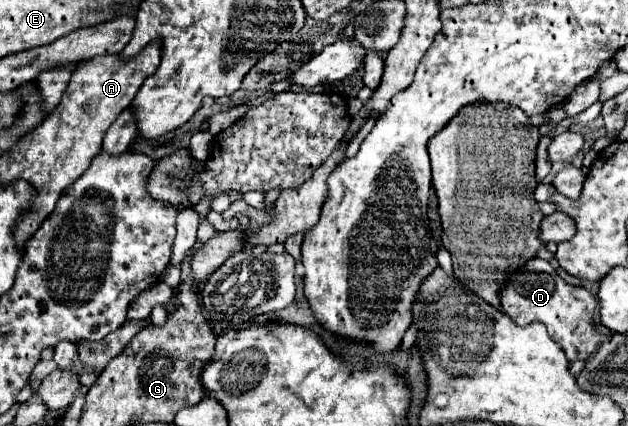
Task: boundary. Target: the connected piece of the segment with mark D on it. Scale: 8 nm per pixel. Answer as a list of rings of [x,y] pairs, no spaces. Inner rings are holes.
[[[533,259],[519,267],[501,291],[501,305],[505,313],[521,327],[533,321],[543,323],[551,339],[561,345],[569,361],[587,361],[601,345],[601,331],[597,331],[597,325],[593,323],[597,297],[585,287],[565,283],[549,261]]]

